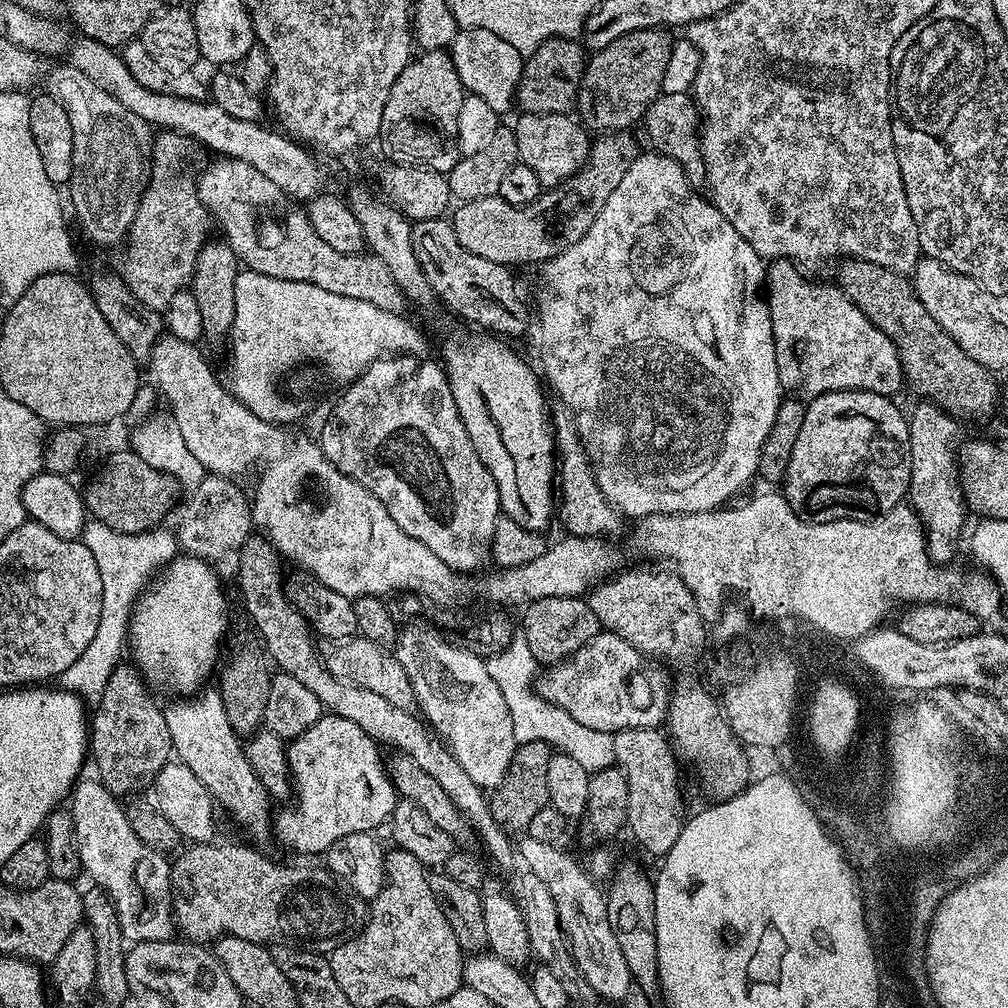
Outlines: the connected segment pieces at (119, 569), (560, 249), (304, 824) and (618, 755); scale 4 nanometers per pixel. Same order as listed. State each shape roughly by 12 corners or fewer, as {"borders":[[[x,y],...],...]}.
{"borders":[[[173,529],[80,539],[102,581],[97,633],[58,678],[94,706],[121,661],[132,606],[180,547]],[[597,135],[564,184],[517,206],[498,194],[450,216],[478,258],[540,266],[594,226],[638,155]],[[321,715],[287,745],[286,847],[324,854],[398,797],[381,745]],[[655,728],[614,734],[627,829],[655,858],[686,811],[678,758]]]}

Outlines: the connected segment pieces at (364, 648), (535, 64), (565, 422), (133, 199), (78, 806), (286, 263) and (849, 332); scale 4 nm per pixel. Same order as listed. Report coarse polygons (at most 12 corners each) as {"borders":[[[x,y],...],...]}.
{"borders":[[[359,634],[321,639],[342,682],[411,709],[410,678],[387,647]],[[551,36],[523,61],[515,107],[571,113],[585,49]],[[567,411],[555,413],[558,520],[574,536],[611,537],[621,513],[596,485]],[[65,66],[46,92],[73,131],[66,192],[119,245],[148,185],[153,129]],[[99,779],[70,793],[83,875],[125,941],[173,939],[165,853]],[[229,156],[198,198],[247,271],[405,311],[386,262],[338,254]],[[766,268],[781,389],[889,398],[896,343],[839,287]]]}

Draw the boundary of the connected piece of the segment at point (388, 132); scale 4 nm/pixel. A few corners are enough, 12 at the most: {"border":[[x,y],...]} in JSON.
{"border":[[421,51],[386,98],[395,163],[448,173],[465,95],[448,52]]}

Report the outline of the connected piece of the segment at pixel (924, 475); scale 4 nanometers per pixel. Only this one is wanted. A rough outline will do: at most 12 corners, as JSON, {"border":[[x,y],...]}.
{"border":[[910,412],[907,499],[944,566],[964,532],[957,417]]}

